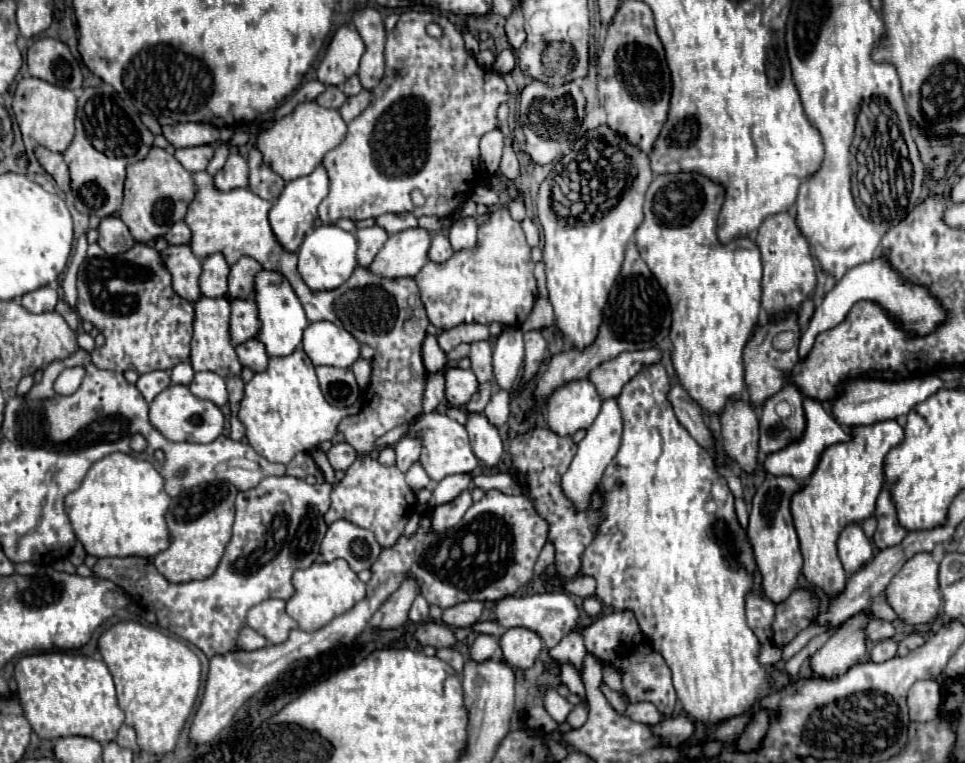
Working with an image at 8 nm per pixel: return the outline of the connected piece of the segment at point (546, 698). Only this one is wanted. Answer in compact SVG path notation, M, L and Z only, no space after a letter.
M545 689L543 693L543 705L545 705L545 711L557 721L557 723L563 723L569 715L569 711L573 709L573 705L561 697L555 689Z

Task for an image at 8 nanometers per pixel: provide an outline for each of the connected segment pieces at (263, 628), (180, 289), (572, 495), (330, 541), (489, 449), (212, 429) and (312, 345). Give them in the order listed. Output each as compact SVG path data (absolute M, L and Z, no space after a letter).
M267 599L251 607L251 611L247 611L245 625L261 633L269 643L283 643L289 631L297 627L295 619L287 615L283 599Z
M169 245L161 253L167 271L173 277L173 289L187 301L195 303L201 297L199 291L199 275L201 261L193 255L189 245Z
M615 399L603 401L601 413L597 415L595 423L587 429L587 435L583 437L583 441L577 445L577 453L575 453L567 473L561 479L563 493L567 495L567 499L571 499L573 507L577 511L585 511L591 505L591 497L601 485L601 477L605 473L605 467L611 463L611 459L615 457L615 453L619 449L621 431L623 431L623 419L621 419L621 413L619 413Z
M339 519L329 525L327 535L320 543L320 560L323 562L345 559L355 573L369 569L379 557L381 547L375 535L351 521Z
M467 411L465 429L469 433L473 453L481 459L483 465L495 467L503 453L503 443L501 443L497 427L493 423L489 423L489 419L483 413Z
M171 383L149 403L149 421L159 429L169 441L187 441L187 443L211 443L223 433L225 415L221 409L205 399L195 397L187 385Z
M331 321L311 323L303 333L303 351L309 355L313 365L351 367L359 359L361 343L343 327Z

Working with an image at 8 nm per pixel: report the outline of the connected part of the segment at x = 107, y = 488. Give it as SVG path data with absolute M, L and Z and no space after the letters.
M113 453L97 461L81 487L65 497L65 511L71 519L77 539L93 557L155 557L171 543L165 513L169 495L163 489L163 477L143 459L127 453Z

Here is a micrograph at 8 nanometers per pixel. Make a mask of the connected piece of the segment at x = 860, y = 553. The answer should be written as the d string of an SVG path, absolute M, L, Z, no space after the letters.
M847 525L837 541L839 557L847 573L857 573L867 561L873 559L873 545L859 525Z

